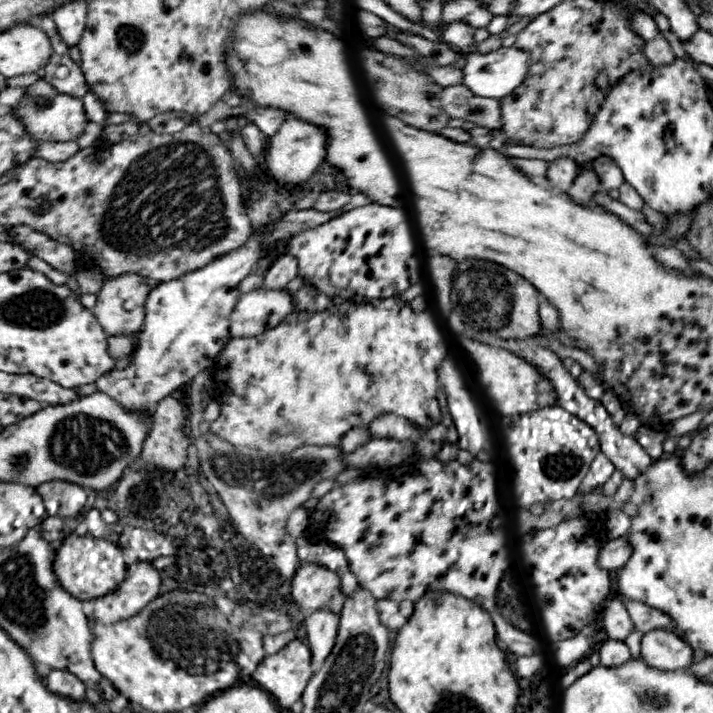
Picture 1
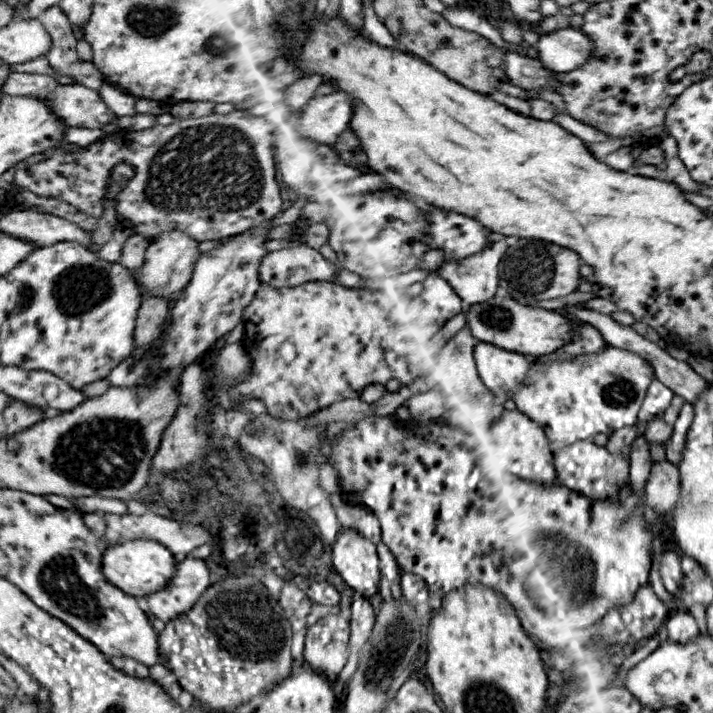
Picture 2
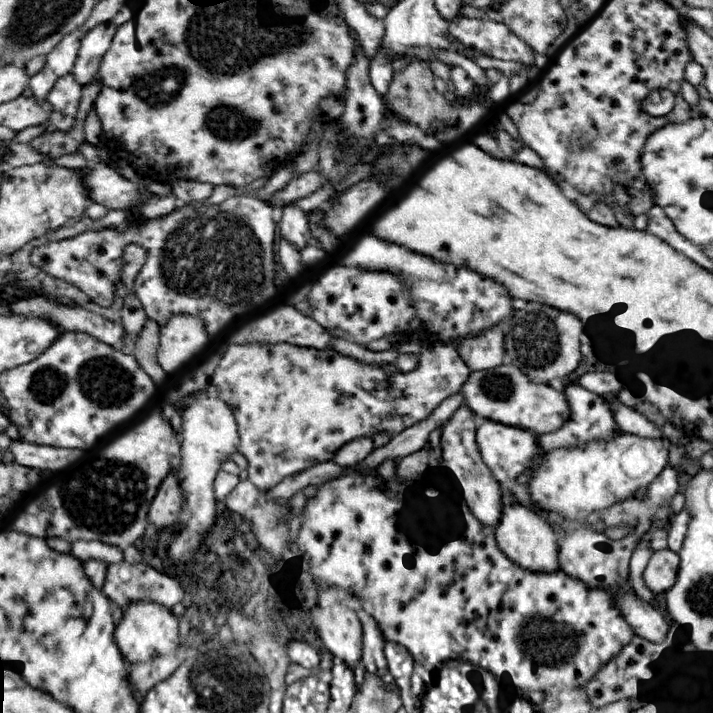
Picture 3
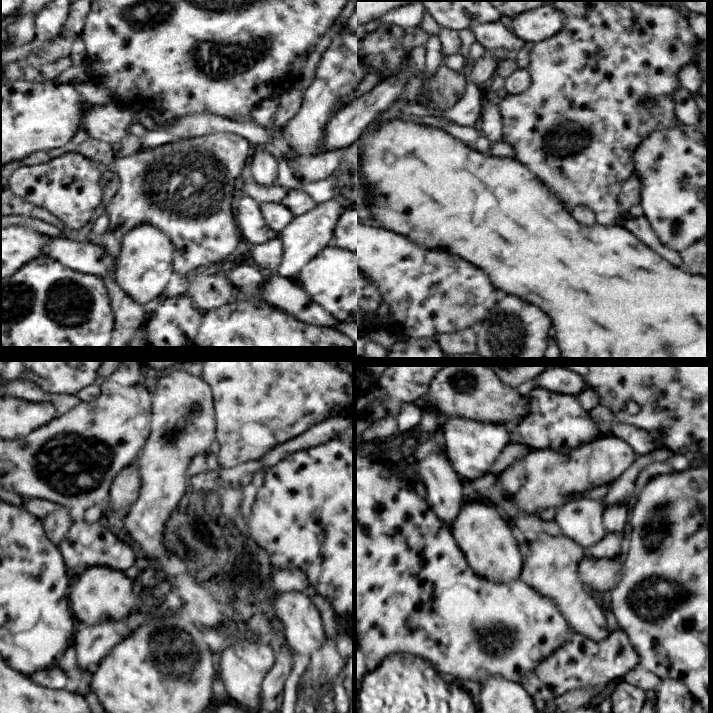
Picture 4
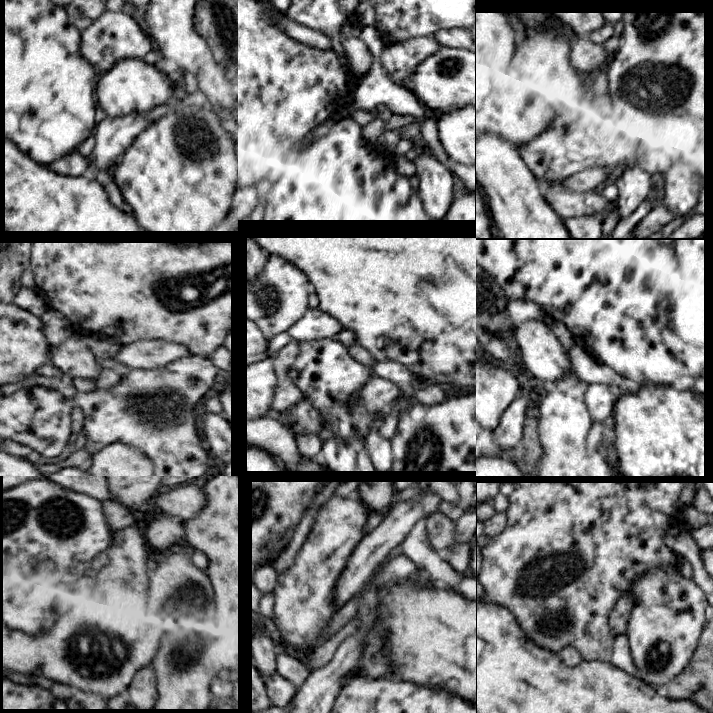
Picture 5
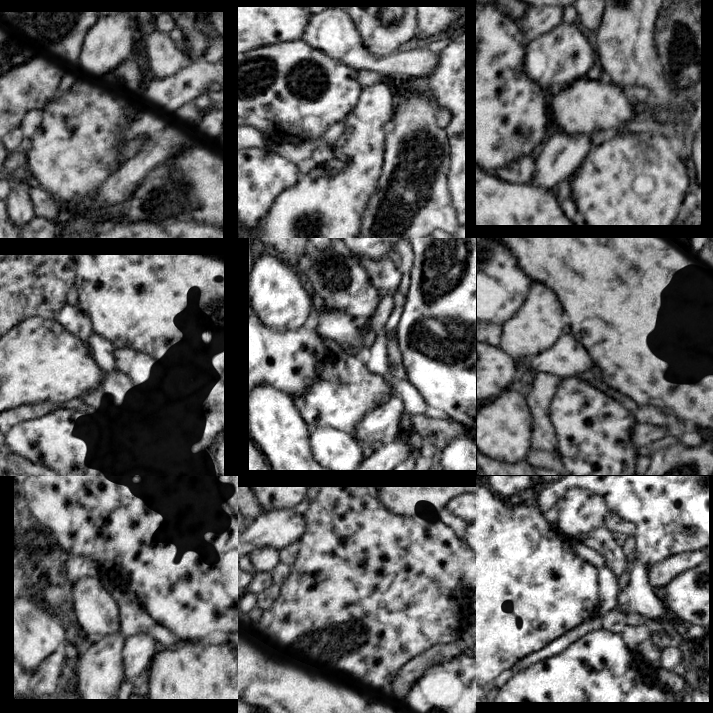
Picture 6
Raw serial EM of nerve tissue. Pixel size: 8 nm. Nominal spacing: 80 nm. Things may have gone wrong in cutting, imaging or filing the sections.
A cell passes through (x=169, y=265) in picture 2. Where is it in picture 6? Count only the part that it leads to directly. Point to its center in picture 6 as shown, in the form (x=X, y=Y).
(x=386, y=15)

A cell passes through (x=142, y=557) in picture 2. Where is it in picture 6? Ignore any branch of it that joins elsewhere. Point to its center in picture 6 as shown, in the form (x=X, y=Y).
(x=584, y=108)

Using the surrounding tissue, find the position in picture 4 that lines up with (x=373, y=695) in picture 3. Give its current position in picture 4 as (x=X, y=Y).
(x=315, y=670)

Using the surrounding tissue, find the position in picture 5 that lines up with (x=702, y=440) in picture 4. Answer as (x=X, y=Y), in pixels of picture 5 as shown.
(x=457, y=371)

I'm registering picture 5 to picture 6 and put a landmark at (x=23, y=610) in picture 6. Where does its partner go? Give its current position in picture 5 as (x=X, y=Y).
(x=476, y=363)

